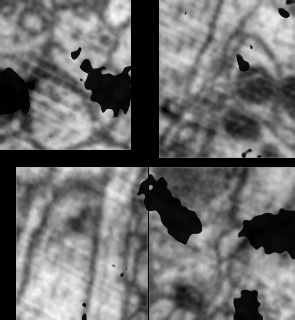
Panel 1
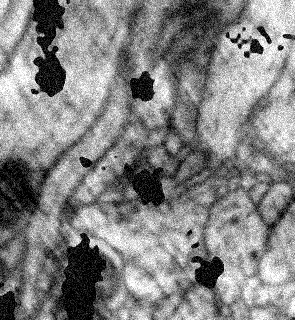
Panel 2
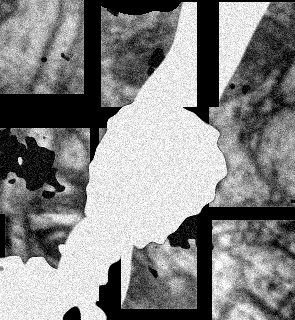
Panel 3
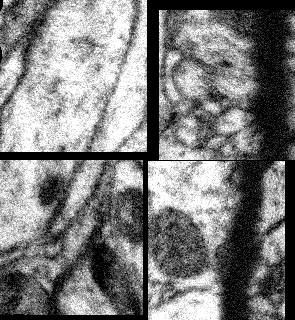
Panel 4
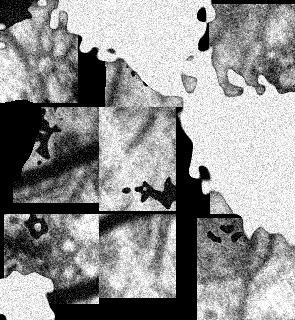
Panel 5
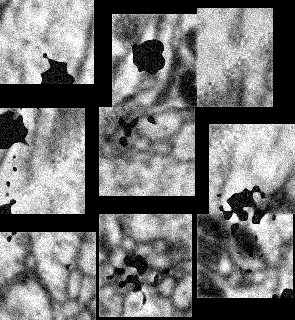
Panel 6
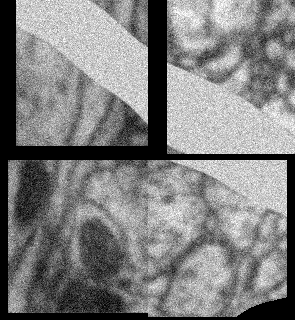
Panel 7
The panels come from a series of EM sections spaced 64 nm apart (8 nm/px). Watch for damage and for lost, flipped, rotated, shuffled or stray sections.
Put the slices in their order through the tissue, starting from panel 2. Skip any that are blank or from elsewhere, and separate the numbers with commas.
2, 7, 6, 5, 4, 1, 3

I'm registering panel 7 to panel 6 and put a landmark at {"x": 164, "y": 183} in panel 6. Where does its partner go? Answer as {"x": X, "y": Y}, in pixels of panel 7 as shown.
{"x": 147, "y": 186}

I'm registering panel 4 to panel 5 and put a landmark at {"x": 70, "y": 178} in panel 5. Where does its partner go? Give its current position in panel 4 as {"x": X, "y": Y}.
{"x": 70, "y": 252}

